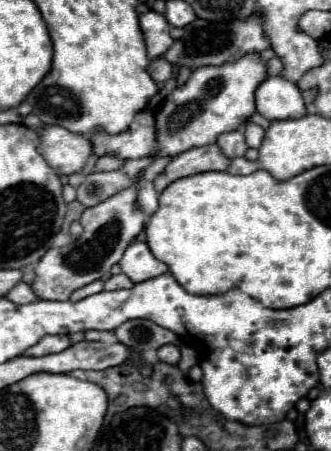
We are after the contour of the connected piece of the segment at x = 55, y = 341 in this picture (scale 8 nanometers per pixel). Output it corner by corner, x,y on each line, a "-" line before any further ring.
46,335
42,337
34,347
26,349
24,355
30,357
42,357
42,355
50,355
50,353
60,353
64,349
68,349
72,343
68,339
68,335

